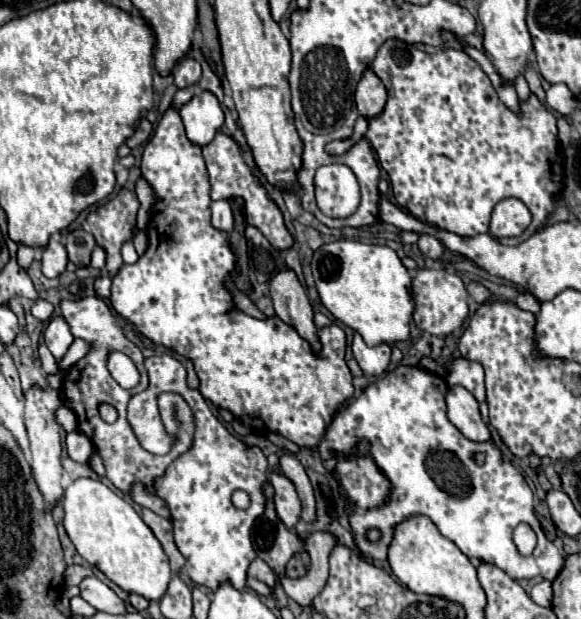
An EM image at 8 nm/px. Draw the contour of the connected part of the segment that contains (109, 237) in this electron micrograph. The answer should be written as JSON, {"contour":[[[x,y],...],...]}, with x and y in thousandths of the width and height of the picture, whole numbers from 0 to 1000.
{"contour":[[[208,304],[208,310],[194,323],[181,326],[150,349],[167,397],[174,397],[184,407],[184,436],[191,446],[198,446],[212,430],[208,397],[215,388],[229,384],[236,339],[239,323],[232,310]]]}

